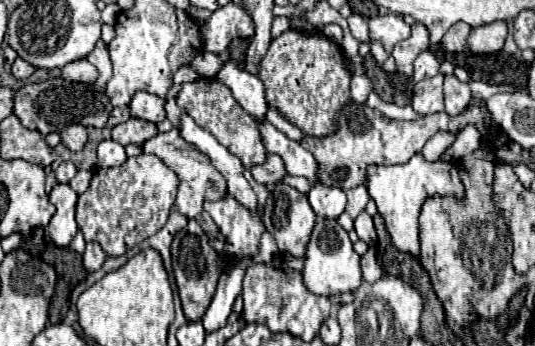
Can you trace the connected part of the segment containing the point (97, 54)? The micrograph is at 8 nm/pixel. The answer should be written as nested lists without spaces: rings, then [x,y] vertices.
[[[97,41],[93,53],[87,57],[89,63],[93,63],[97,69],[99,69],[99,79],[97,83],[93,85],[99,93],[105,91],[105,85],[107,81],[111,79],[111,57],[109,57],[109,49],[107,49],[107,43],[103,41]]]

